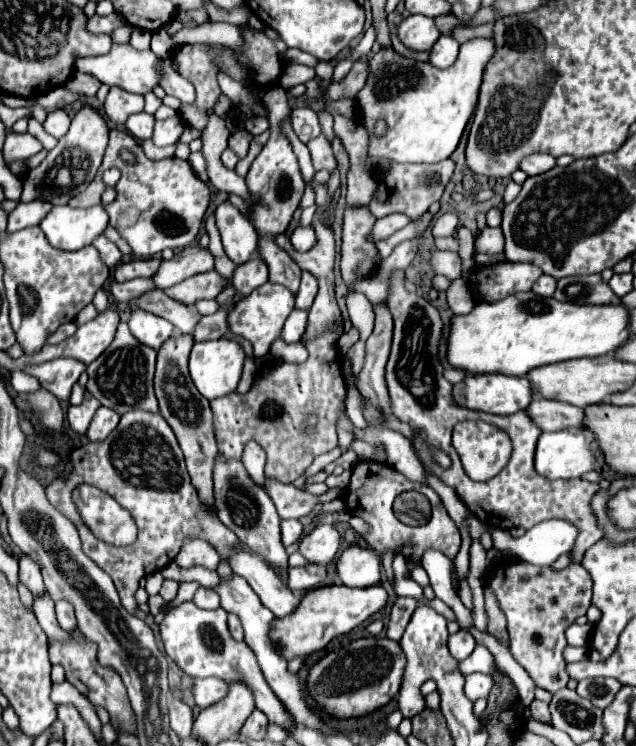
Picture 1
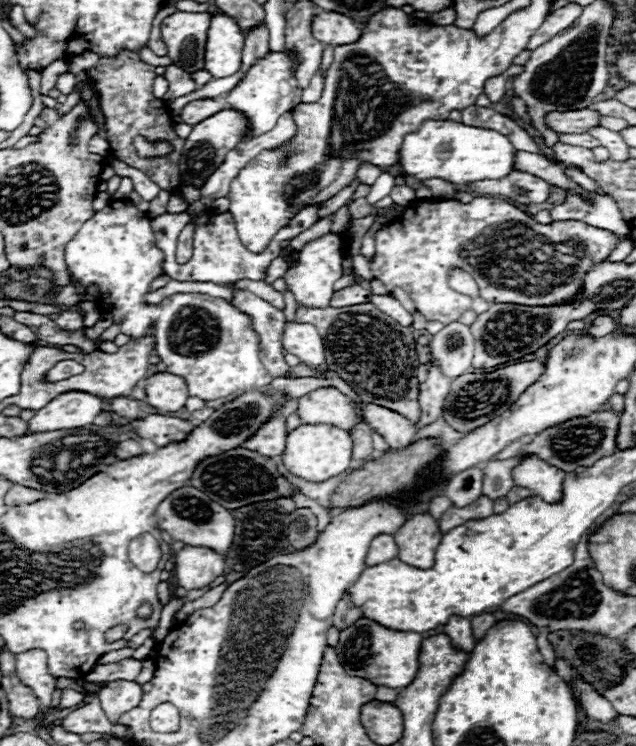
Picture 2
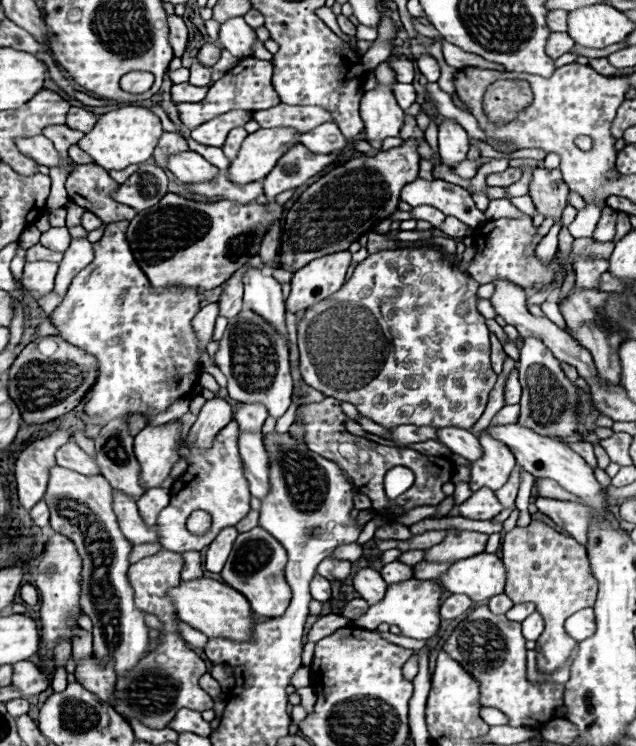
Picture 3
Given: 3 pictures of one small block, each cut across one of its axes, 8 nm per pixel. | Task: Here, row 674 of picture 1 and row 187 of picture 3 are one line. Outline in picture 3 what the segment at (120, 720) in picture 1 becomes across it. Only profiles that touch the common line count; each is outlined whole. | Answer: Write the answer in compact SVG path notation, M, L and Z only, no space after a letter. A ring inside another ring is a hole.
M80 164L66 180L66 190L70 202L94 212L104 224L118 220L132 220L134 208L128 208L112 198L112 190L120 184L114 182L104 168L96 164Z

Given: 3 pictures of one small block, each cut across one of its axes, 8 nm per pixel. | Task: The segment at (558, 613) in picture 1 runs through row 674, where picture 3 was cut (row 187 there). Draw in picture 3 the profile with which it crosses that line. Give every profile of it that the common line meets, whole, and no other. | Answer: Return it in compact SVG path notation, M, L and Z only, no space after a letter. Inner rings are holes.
M536 168L530 182L530 196L538 212L542 212L544 216L554 216L554 222L560 222L562 210L568 204L568 186L564 184L562 172L558 168Z

